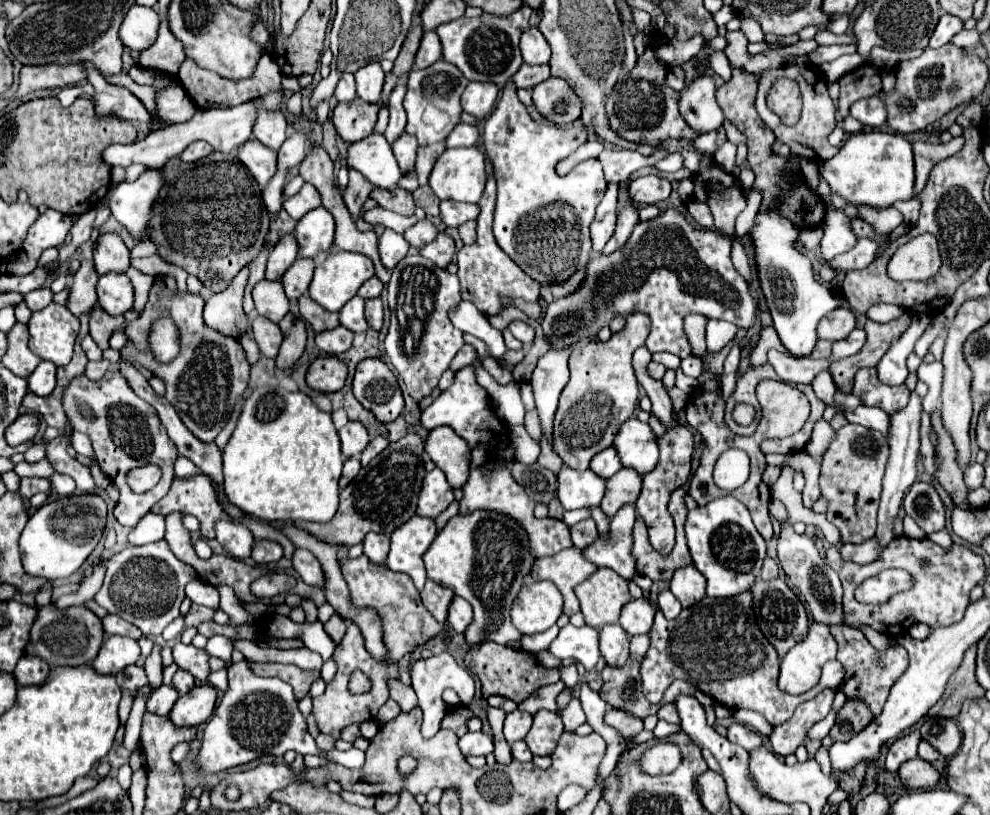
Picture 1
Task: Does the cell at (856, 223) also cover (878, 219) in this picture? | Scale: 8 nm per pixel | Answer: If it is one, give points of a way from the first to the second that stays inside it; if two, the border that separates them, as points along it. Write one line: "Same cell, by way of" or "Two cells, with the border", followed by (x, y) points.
Two cells, with the border (858, 217), (860, 218), (860, 220), (863, 220), (864, 222), (866, 222), (867, 225), (870, 225), (873, 228), (874, 236)

